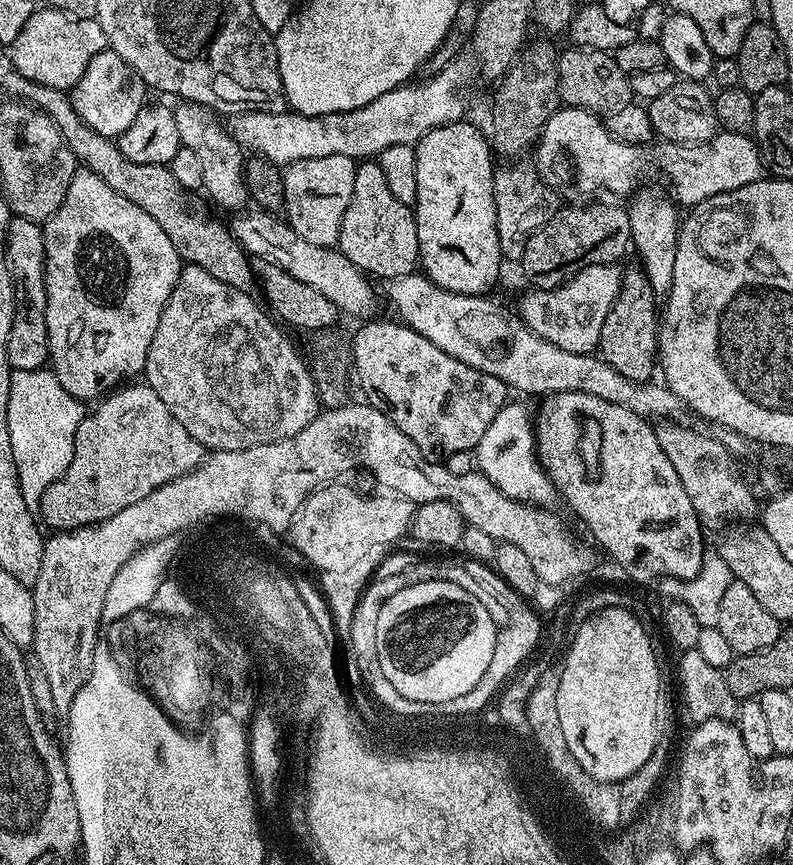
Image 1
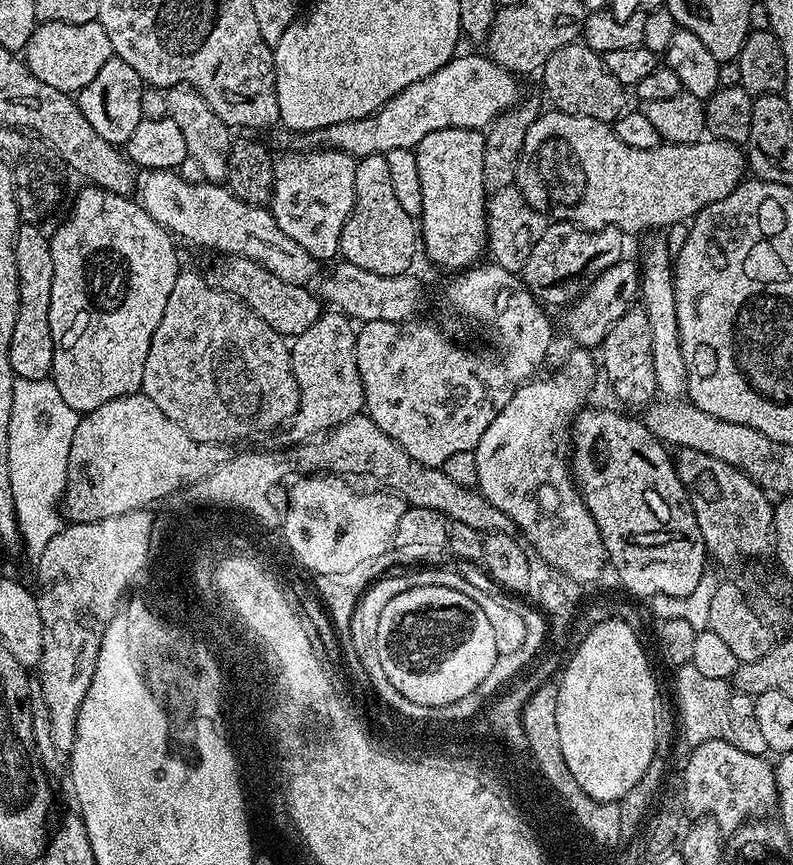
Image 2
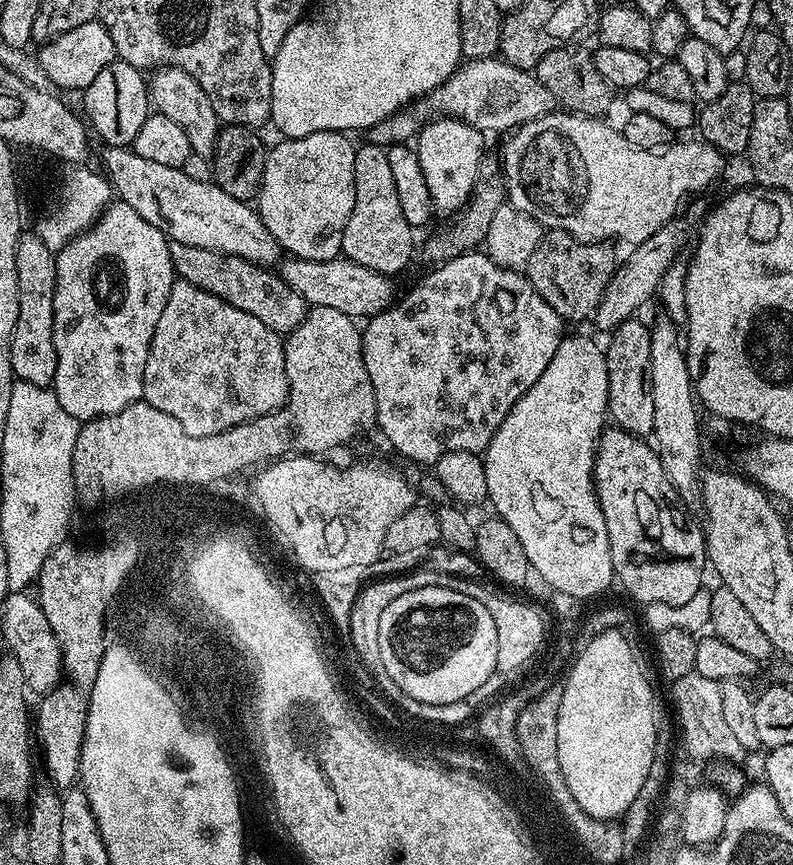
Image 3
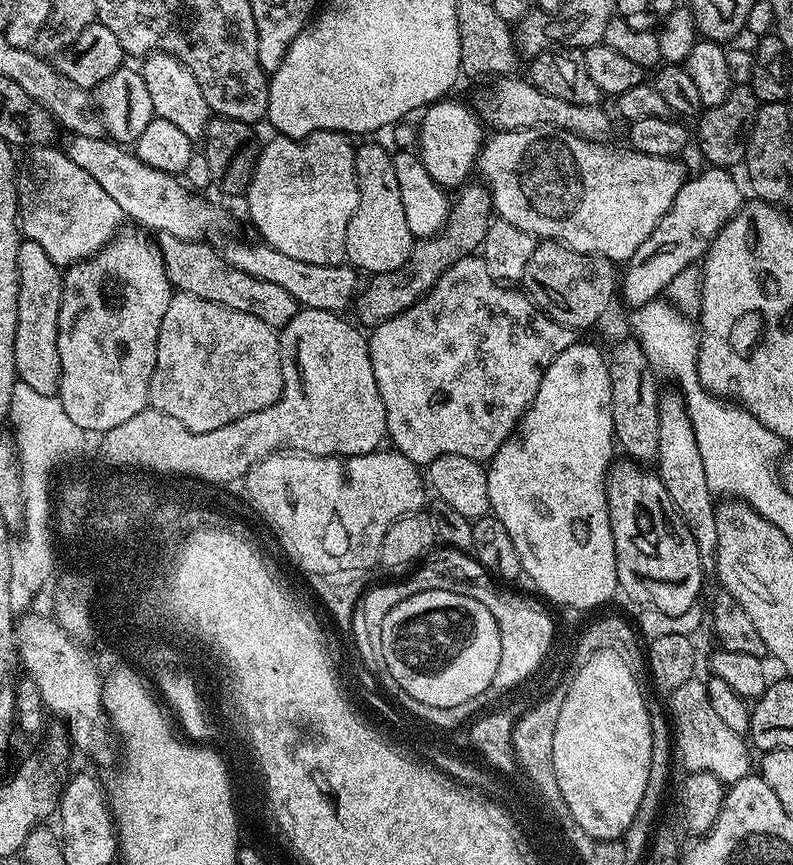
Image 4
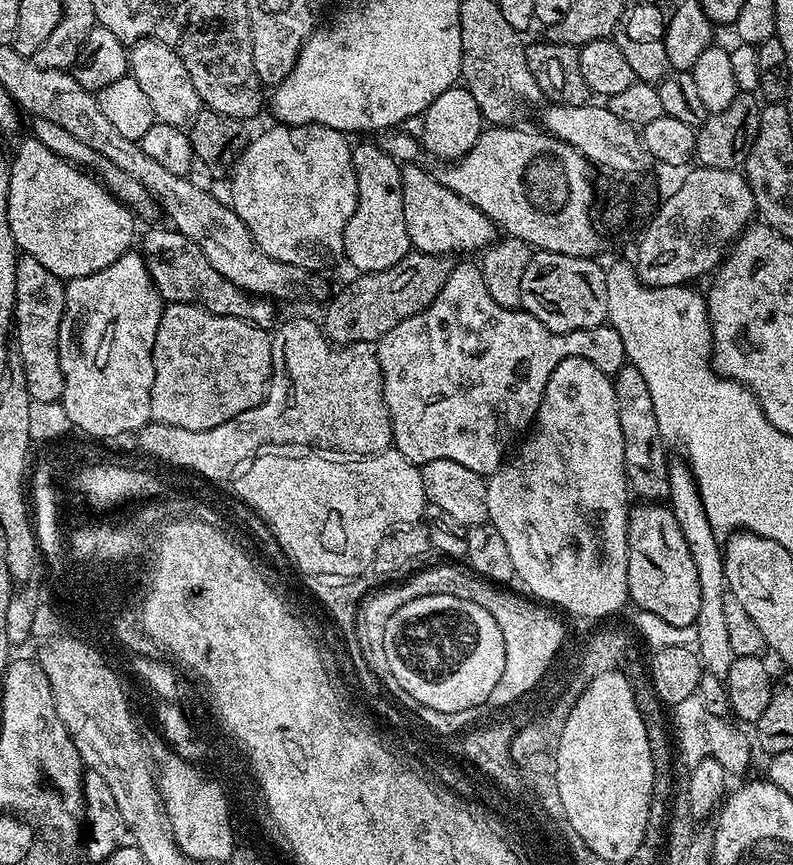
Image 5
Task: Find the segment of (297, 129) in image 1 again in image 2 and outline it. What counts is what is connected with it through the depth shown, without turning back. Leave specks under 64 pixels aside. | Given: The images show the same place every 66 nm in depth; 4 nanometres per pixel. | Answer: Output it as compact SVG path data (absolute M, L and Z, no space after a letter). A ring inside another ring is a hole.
M457 54L446 62L434 74L406 86L394 98L390 98L374 114L366 118L354 118L350 122L334 122L329 128L319 128L311 133L312 144L316 146L327 146L337 148L339 152L345 152L354 157L369 156L379 152L390 150L402 150L403 148L415 149L426 134L434 134L434 130L446 130L447 128L475 128L484 130L491 125L492 121L504 115L510 108L517 107L521 99L520 88L516 85L517 77L509 72L507 68L498 66L487 55L463 56Z

